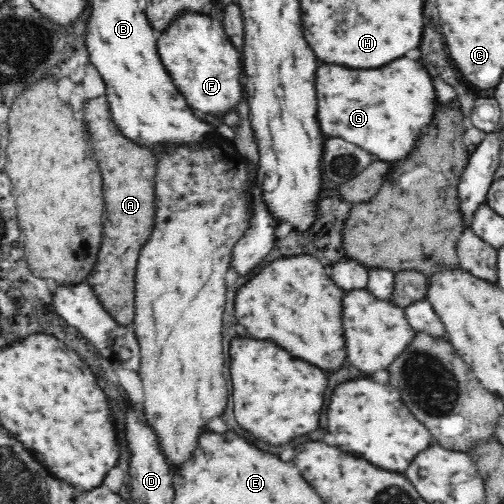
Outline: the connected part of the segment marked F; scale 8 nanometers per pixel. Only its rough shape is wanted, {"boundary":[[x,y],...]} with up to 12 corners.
{"boundary":[[184,12],[158,40],[194,110],[220,122],[245,92],[222,24]]}

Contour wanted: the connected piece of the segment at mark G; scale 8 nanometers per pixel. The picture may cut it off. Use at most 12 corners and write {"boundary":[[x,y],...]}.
{"boundary":[[416,60],[324,64],[322,132],[406,160],[436,114]]}

